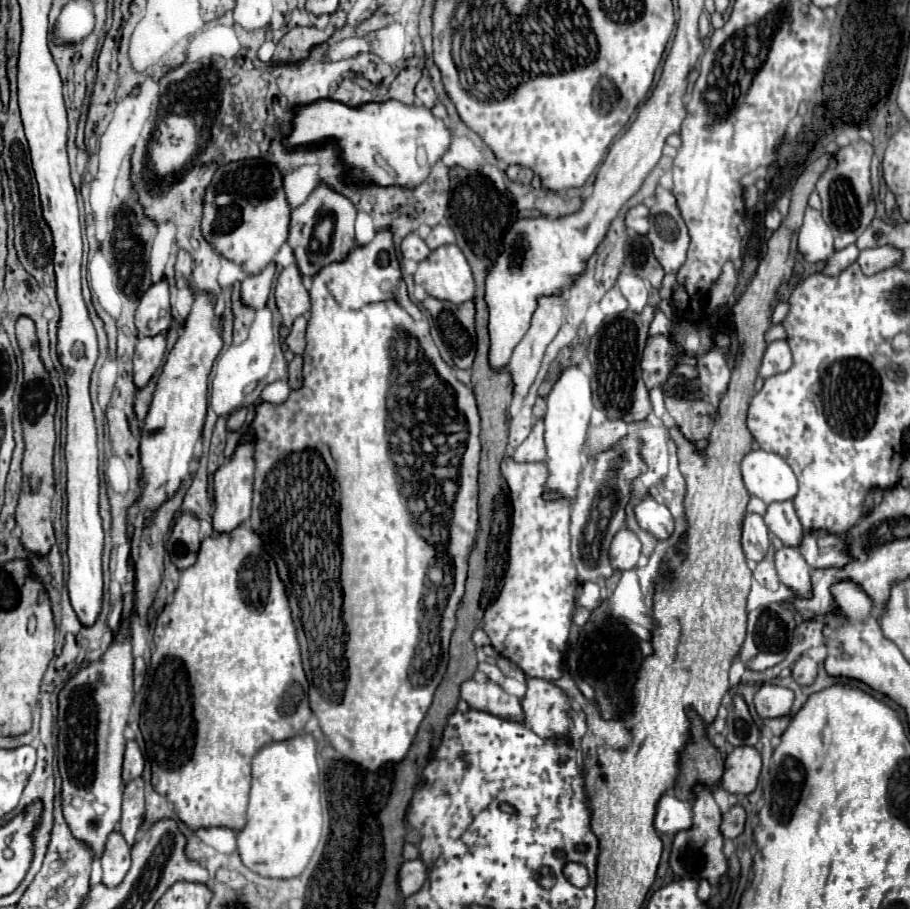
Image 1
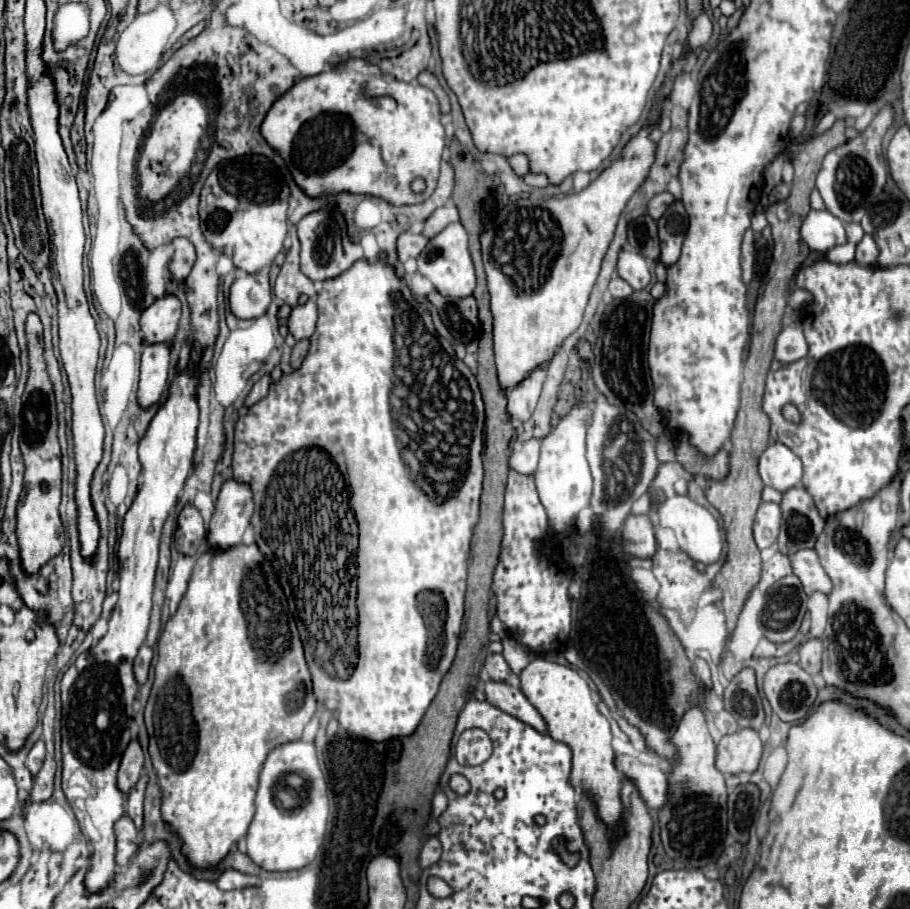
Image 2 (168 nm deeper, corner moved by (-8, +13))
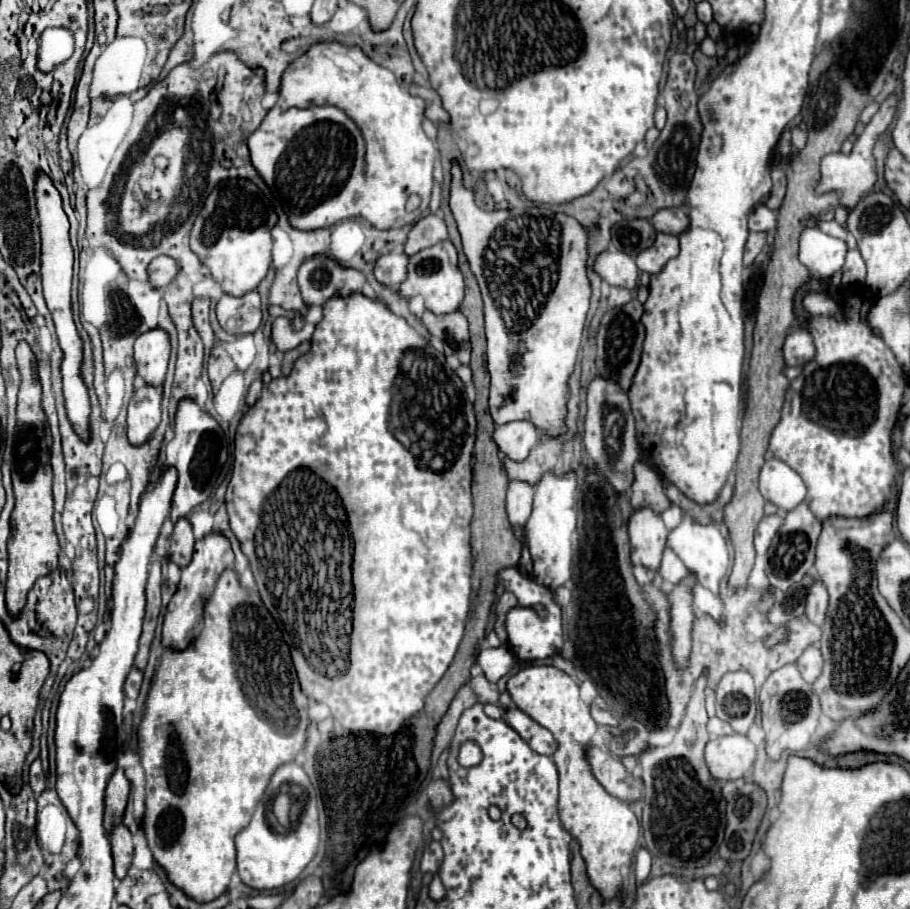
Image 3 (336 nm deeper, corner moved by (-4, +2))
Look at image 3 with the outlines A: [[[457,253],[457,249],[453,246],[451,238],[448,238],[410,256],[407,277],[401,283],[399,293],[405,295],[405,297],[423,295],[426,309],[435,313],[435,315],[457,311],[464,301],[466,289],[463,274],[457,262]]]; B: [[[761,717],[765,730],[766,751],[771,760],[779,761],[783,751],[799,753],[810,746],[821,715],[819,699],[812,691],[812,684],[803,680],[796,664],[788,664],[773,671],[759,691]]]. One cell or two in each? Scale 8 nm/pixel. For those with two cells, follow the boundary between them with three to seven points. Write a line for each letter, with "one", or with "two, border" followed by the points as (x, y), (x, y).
A: one
B: one

